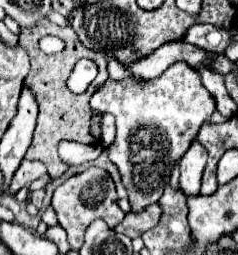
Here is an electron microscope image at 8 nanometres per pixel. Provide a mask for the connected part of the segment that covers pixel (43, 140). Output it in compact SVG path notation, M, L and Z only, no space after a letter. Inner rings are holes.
M51 21L39 23L39 27L33 27L33 31L23 31L21 29L19 45L27 51L27 55L31 59L31 71L25 77L25 85L31 87L35 91L35 97L39 99L39 119L37 119L33 143L27 149L27 155L25 157L31 159L31 161L35 159L35 161L45 163L47 173L51 177L61 177L67 171L67 167L65 167L65 163L57 155L57 143L59 141L63 141L63 139L77 141L77 143L97 143L99 141L99 135L101 135L101 131L99 131L101 113L99 111L93 111L89 107L89 101L91 95L93 95L93 91L95 91L95 87L99 87L99 83L105 83L105 79L107 79L107 57L101 51L91 51L91 49L83 47L83 43L79 41L79 37L75 35L75 31L71 27L59 27L59 25L51 23ZM45 35L59 35L65 41L65 49L61 53L55 53L55 55L41 53L41 49L39 49L37 43ZM83 57L93 59L99 65L97 79L81 95L71 93L67 89L67 85L63 85L63 91L65 93L61 93L61 83L67 83L67 77L71 75L71 71L75 67L75 61L79 61Z

